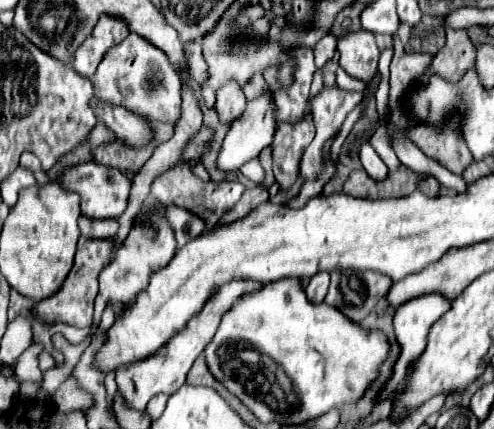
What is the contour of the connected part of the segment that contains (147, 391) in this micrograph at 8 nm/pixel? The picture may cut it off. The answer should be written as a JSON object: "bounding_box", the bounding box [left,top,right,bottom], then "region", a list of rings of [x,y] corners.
{"bounding_box":[116,281,264,411],"region":[[[230,281],[228,285],[222,285],[220,289],[216,289],[216,293],[212,293],[212,299],[206,301],[204,309],[196,317],[192,317],[188,327],[184,327],[180,333],[174,333],[168,345],[162,345],[160,351],[156,351],[152,357],[146,357],[144,361],[134,361],[132,365],[122,365],[120,369],[116,369],[116,383],[126,403],[138,411],[144,411],[146,403],[154,395],[176,393],[176,389],[180,389],[180,385],[186,383],[186,375],[192,363],[196,361],[196,357],[212,341],[226,309],[232,309],[232,303],[236,303],[240,297],[246,297],[248,293],[256,293],[256,289],[262,289],[262,287],[264,283],[258,283],[258,281]]]}

